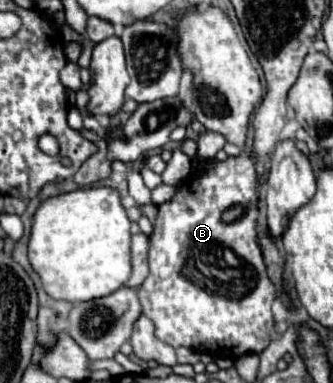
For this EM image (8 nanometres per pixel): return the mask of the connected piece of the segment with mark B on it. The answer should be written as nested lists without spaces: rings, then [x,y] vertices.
[[[247,152],[239,154],[239,156],[229,156],[227,160],[211,160],[211,162],[199,162],[199,174],[185,186],[177,188],[177,194],[159,206],[159,214],[155,220],[155,230],[149,238],[149,276],[145,278],[145,282],[139,286],[139,302],[141,302],[141,310],[147,318],[151,318],[151,322],[155,324],[155,334],[159,340],[171,344],[173,348],[179,346],[189,346],[197,352],[205,352],[211,356],[223,356],[223,358],[231,358],[237,360],[237,356],[243,354],[261,354],[269,342],[271,336],[269,332],[273,330],[273,314],[271,314],[271,304],[275,300],[277,288],[275,284],[269,280],[267,276],[267,268],[263,264],[263,256],[261,250],[257,246],[257,220],[259,220],[259,196],[261,196],[261,188],[259,188],[259,176],[255,174],[255,166],[253,160]]]

